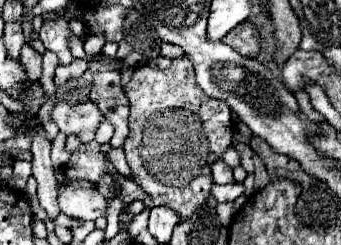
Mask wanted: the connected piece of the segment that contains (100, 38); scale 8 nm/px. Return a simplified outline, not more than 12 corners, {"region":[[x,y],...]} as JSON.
{"region":[[94,32],[84,42],[88,58],[106,42],[104,32]]}

